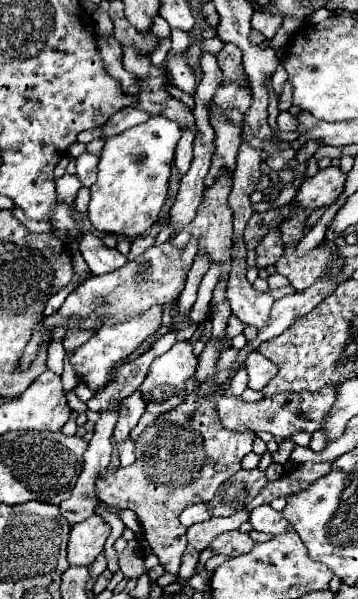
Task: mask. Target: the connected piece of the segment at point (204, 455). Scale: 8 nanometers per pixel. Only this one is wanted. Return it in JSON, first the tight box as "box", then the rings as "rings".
{"box":[96,335,256,575],"rings":[[[222,335],[220,341],[226,347],[220,349],[216,341],[210,339],[200,353],[196,383],[190,395],[186,395],[186,401],[174,411],[158,415],[156,421],[134,441],[136,461],[128,467],[118,467],[110,475],[102,475],[96,481],[96,495],[100,501],[110,507],[128,507],[136,511],[154,555],[160,559],[160,565],[174,575],[178,575],[180,559],[188,545],[186,527],[178,519],[180,511],[184,511],[188,505],[208,503],[216,489],[236,471],[240,471],[240,461],[252,451],[252,441],[256,437],[252,433],[236,433],[220,427],[216,407],[212,407],[212,399],[216,399],[216,395],[208,395],[204,403],[196,403],[196,391],[200,391],[200,383],[204,383],[204,379],[216,371],[220,351],[232,347],[230,337]]]}

